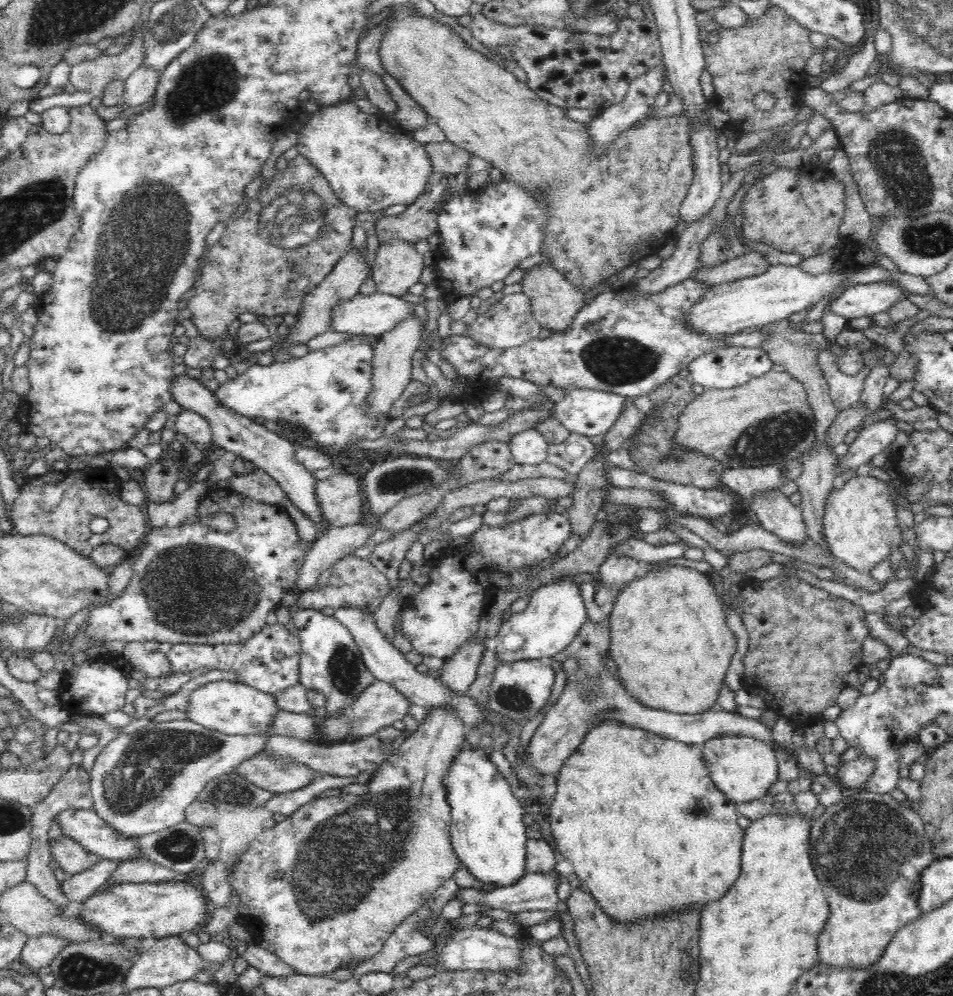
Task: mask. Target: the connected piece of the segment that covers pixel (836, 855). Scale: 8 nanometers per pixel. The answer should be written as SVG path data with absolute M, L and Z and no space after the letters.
M852 791L851 796L842 797L827 806L816 820L811 820L808 842L812 868L824 892L828 892L826 898L830 904L828 922L818 938L817 958L826 965L863 969L880 958L901 926L922 914L919 907L921 874L937 858L932 852L932 841L926 835L925 824L914 808L894 799L890 793Z

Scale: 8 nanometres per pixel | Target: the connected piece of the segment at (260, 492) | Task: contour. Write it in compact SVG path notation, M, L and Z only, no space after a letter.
M256 469L255 472L250 472L249 475L238 475L226 480L230 490L252 500L277 505L284 500L285 492L282 487L265 470Z

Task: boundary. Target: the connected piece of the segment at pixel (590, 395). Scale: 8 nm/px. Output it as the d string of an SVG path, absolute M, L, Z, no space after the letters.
M570 389L562 401L552 405L554 417L571 433L605 435L624 412L627 396L594 389Z

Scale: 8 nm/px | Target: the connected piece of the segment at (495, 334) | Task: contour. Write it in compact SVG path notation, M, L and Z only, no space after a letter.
M522 291L504 295L498 302L494 301L490 309L482 315L478 315L474 322L466 324L467 331L464 336L475 340L478 344L494 348L506 349L522 346L522 344L538 338L541 328L540 323L531 316L530 310L529 298Z

